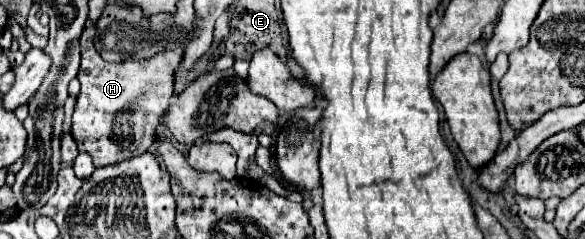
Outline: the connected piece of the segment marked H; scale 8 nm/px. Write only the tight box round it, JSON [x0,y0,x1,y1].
[71,20,183,168]

